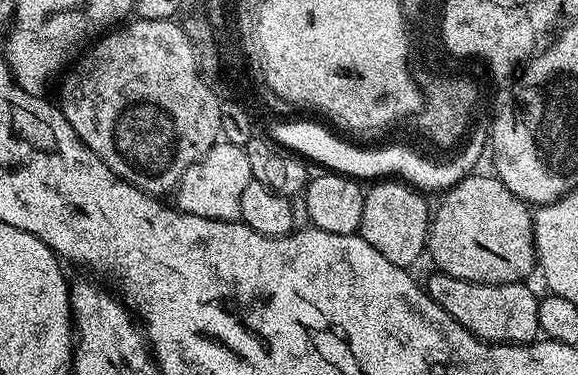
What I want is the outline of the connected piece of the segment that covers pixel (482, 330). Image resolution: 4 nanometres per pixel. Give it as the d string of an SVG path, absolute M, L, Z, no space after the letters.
M433 273L424 279L427 293L468 333L486 343L532 343L539 338L538 329L538 301L539 296L525 282L501 283L473 283L464 281L460 277L452 277L441 273Z

